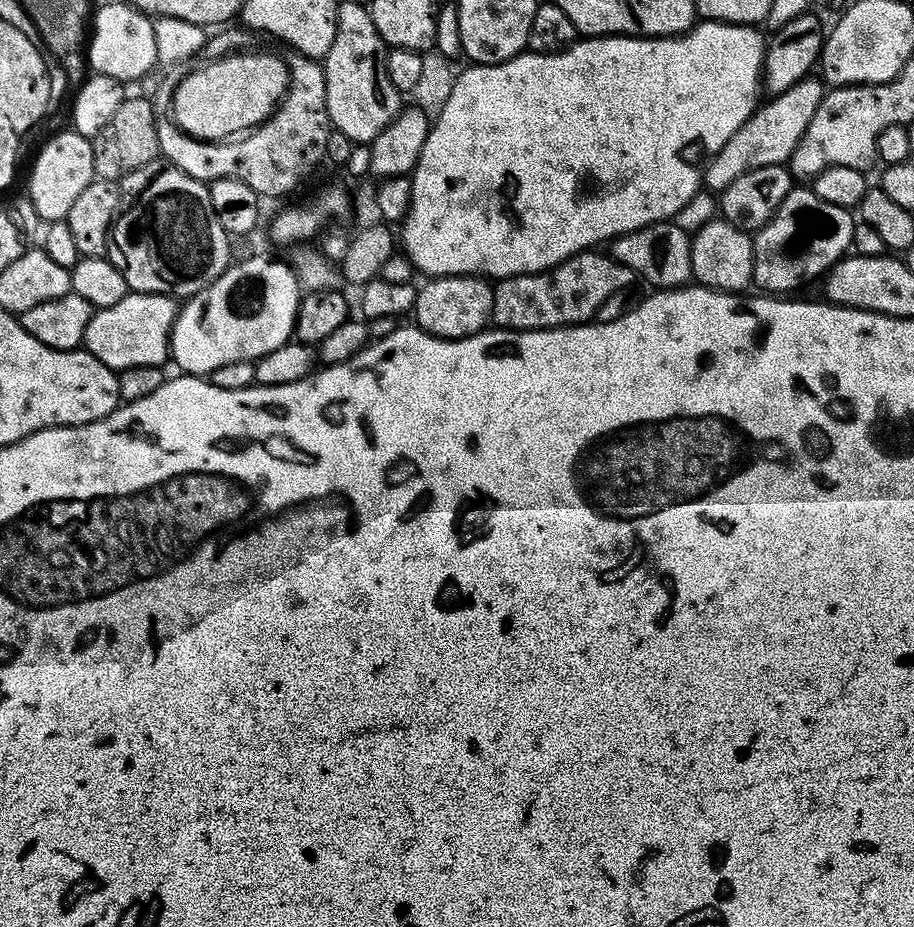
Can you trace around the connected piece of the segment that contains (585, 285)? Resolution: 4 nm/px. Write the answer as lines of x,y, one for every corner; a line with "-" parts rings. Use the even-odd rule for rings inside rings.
585,250
569,260
547,268
545,272
531,272
525,276
505,276
493,287
494,310
491,323
497,329
509,332
538,332
541,328
566,328
578,324
589,323
596,312
614,294
614,290
622,290
622,286
634,283
631,270
612,259
611,255
600,253
600,250

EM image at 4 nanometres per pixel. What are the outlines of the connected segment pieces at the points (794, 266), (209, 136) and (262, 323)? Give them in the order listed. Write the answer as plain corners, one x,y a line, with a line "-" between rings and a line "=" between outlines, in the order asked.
793,187
786,198
776,207
776,212
755,233
752,245
754,246
754,270
752,284
757,289
768,294
788,294
791,288
800,288
807,280
823,277
828,269
841,259
852,247
852,225
854,216
851,211
842,206
833,206
831,202
822,202
818,194
812,192
811,187
=
240,50
193,67
172,99
172,113
183,132
199,140
226,140
267,120
288,89
288,68
278,55
=
252,256
241,264
233,263
210,286
206,286
188,304
176,314
176,325
172,327
170,337
170,356
181,373
201,378
211,377
218,366
226,366
229,362
251,360
270,354
270,350
278,350
278,346
293,339
296,327
296,315
302,289
291,263
271,260
268,256

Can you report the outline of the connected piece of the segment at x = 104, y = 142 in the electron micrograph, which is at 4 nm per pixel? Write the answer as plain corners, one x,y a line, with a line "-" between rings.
129,95
122,102
122,106
118,106
118,111
110,117
110,122
106,122
106,126
102,126
102,130
98,130
98,134
91,137
91,142
94,150
94,170
96,176
102,180
119,181
120,177
138,170
138,166
146,166
146,162
157,159
160,156
160,147
152,100
149,97

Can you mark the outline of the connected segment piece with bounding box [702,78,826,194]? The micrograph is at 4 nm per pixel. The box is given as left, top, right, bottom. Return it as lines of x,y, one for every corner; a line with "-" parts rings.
805,78
790,86
785,92
777,92
771,97
768,105
757,107
734,134
704,165
704,178
702,181
705,189
709,188
713,194
719,194
734,182
734,178
742,178
742,174
750,174
750,170
758,170
762,166
775,164
787,165
791,161
798,142
802,142
802,134
806,134
806,126
814,119
814,110
822,102
826,91
823,79

